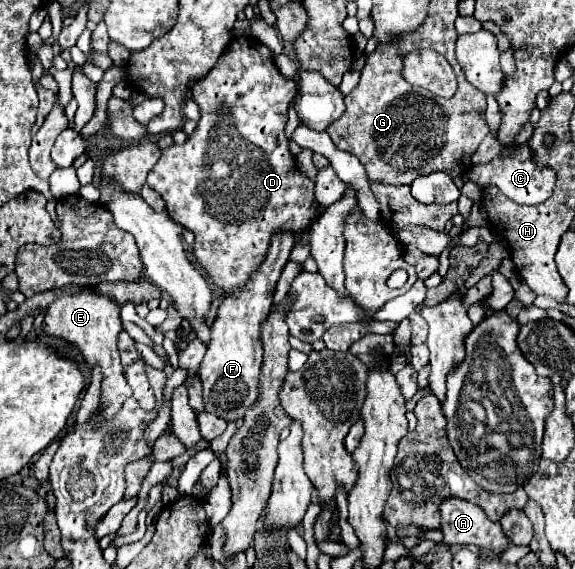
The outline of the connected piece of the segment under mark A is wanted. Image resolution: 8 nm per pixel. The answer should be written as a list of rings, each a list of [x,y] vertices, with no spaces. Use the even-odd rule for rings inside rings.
[[[451,497],[439,509],[445,545],[469,545],[495,553],[503,553],[509,547],[501,525],[489,521],[479,505]]]

